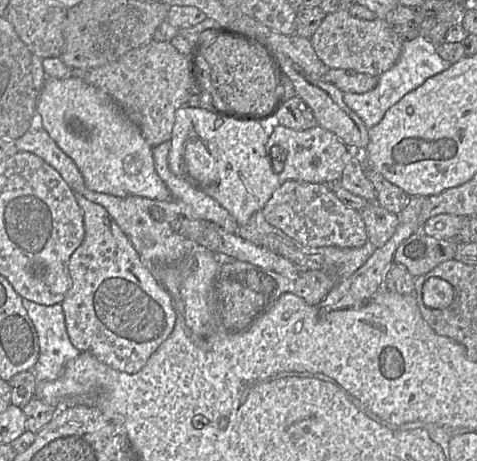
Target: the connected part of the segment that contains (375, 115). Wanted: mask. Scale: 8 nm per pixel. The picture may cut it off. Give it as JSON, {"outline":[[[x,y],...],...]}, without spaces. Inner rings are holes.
{"outline":[[[423,36],[405,41],[401,54],[395,64],[378,76],[377,85],[365,92],[345,92],[343,102],[354,111],[368,129],[378,124],[386,111],[397,103],[404,95],[420,86],[426,79],[446,70],[451,63],[444,60],[436,51],[436,45]]]}

